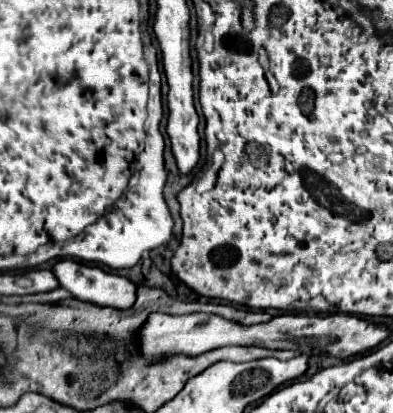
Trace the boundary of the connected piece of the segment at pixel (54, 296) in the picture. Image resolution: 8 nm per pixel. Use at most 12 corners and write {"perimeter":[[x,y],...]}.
{"perimeter":[[64,288],[30,294],[32,302],[60,302],[70,298]]}

